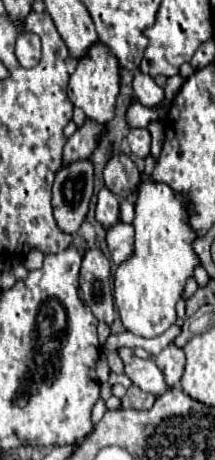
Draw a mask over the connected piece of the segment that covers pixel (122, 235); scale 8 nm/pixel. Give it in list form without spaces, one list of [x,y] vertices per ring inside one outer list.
[[[118,222],[114,228],[106,232],[108,250],[112,256],[112,262],[120,266],[120,262],[126,262],[132,256],[134,250],[134,228],[130,224]]]

